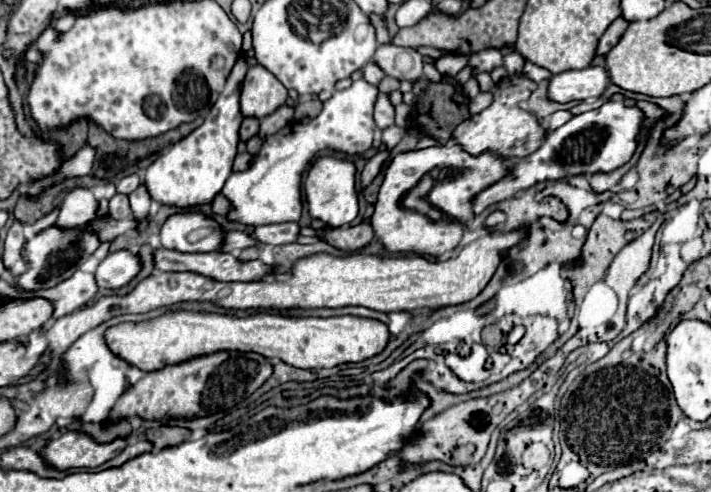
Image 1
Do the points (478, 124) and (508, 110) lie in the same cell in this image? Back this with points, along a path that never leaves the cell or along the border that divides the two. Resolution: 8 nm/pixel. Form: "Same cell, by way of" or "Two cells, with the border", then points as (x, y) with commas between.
Same cell, by way of (493, 114)

